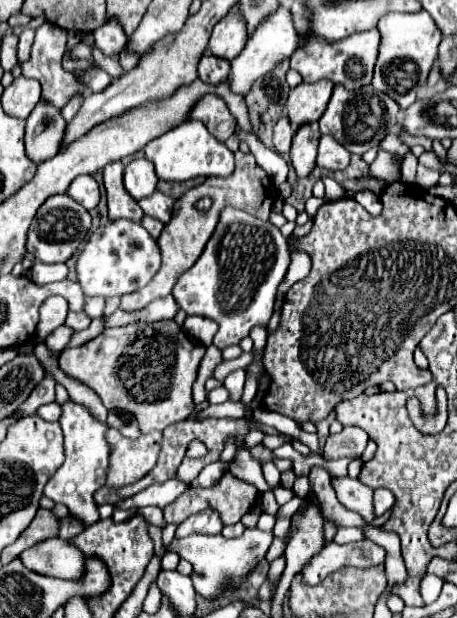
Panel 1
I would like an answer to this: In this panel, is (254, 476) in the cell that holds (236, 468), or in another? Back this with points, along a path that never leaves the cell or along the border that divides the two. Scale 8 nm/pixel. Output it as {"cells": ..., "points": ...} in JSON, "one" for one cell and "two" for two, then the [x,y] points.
{"cells":"one","points":[[245,473]]}

